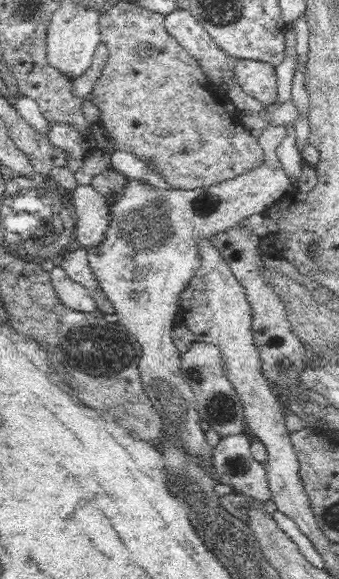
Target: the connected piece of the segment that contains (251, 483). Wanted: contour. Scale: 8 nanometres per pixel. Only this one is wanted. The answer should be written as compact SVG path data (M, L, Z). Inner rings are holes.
M245 431L222 436L212 448L212 467L223 483L260 502L271 500L266 468L255 460L250 451L252 437Z

